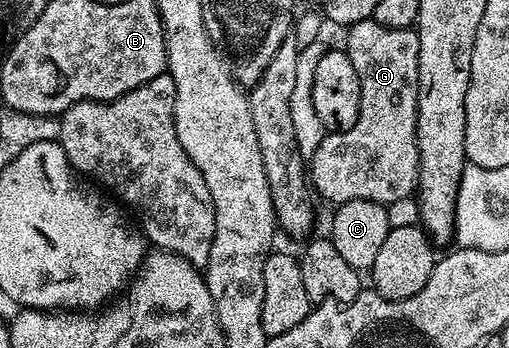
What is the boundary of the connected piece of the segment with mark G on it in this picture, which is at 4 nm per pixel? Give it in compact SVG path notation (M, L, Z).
M373 18L349 25L344 51L358 75L358 121L343 132L331 132L316 146L308 160L312 188L319 197L331 200L334 206L357 199L366 199L393 206L415 195L418 186L418 67L420 42L414 28L385 28Z

